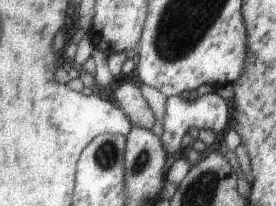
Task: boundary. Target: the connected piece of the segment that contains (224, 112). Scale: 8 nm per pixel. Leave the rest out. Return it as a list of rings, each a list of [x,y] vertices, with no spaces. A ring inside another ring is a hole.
[[[207,92],[195,99],[189,99],[189,95],[176,95],[168,102],[168,112],[163,123],[164,132],[160,137],[166,152],[181,155],[181,151],[185,151],[185,135],[189,135],[189,131],[209,130],[220,137],[225,134],[223,129],[229,123],[229,105],[225,99],[213,92]]]

